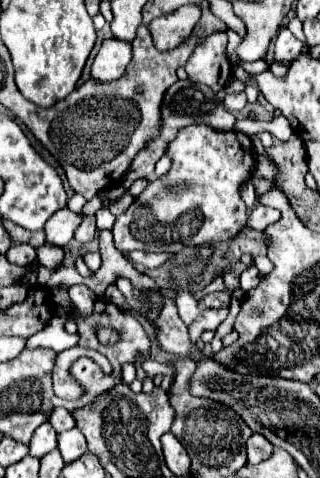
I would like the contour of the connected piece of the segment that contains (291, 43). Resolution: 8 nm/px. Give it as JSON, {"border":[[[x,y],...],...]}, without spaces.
{"border":[[[283,26],[277,34],[277,40],[275,40],[275,60],[277,62],[291,62],[295,60],[299,54],[301,54],[301,48],[303,48],[303,42],[299,42],[291,30],[287,26]]]}

